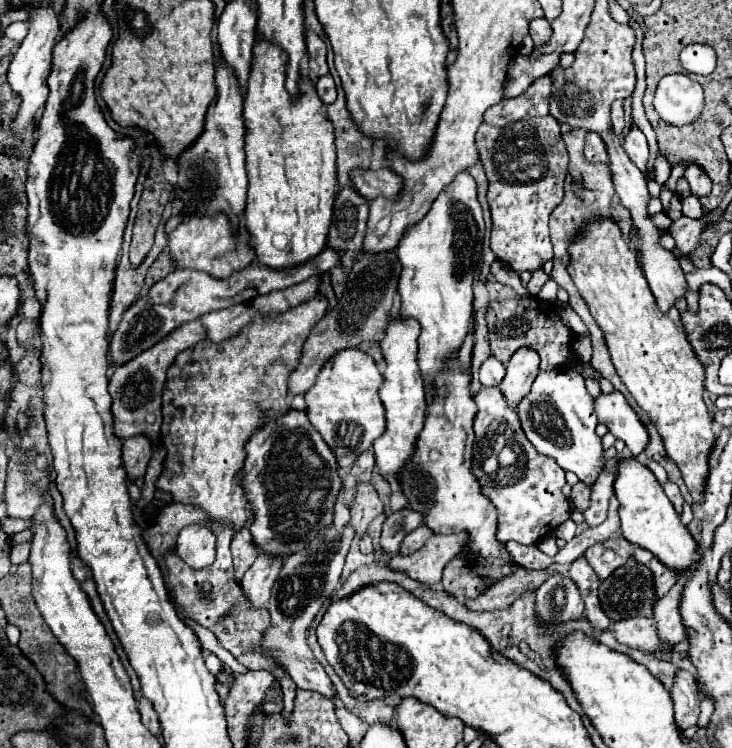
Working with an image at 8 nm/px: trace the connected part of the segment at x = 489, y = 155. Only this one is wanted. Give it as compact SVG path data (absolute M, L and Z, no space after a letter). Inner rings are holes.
M546 76L546 94L532 94L530 98L520 94L518 98L512 98L508 102L494 104L486 114L484 122L476 134L476 148L480 152L480 160L484 164L490 188L488 188L488 204L492 212L492 238L490 248L498 256L498 260L506 262L514 272L524 270L538 270L548 260L552 260L552 244L548 236L548 218L550 212L558 206L558 202L564 196L564 176L568 168L568 154L566 146L562 142L560 124L556 118L550 116L548 110L548 98L552 92L552 82Z

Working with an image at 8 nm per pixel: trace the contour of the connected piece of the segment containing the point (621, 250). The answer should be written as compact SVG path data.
M592 218L568 248L568 272L604 332L618 376L656 422L668 458L678 464L694 502L700 502L708 474L708 454L716 436L702 398L704 366L686 340L678 310L672 306L668 314L660 312L648 282L644 282L636 252L612 218Z

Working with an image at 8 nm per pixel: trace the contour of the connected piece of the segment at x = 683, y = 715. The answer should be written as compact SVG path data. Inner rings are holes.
M678 670L674 676L674 684L670 688L672 702L674 702L674 720L680 730L686 730L696 724L700 714L700 690L696 686L694 674L686 670Z

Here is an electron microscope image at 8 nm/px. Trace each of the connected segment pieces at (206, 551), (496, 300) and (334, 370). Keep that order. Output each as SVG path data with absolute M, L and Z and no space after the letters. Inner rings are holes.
M210 526L182 528L176 552L190 568L206 568L216 560L216 536Z
M488 282L486 288L490 292L490 306L486 320L490 330L492 356L496 356L502 364L506 364L516 350L532 348L540 354L542 370L560 370L568 368L570 362L574 362L574 352L572 352L574 332L562 322L558 314L560 310L558 304L544 302L530 294L520 296L510 286L504 286L500 282Z
M350 348L334 354L316 376L314 386L306 392L306 414L312 426L320 432L324 442L336 456L362 454L372 448L372 442L384 432L384 406L378 396L382 374L376 362L362 350Z

